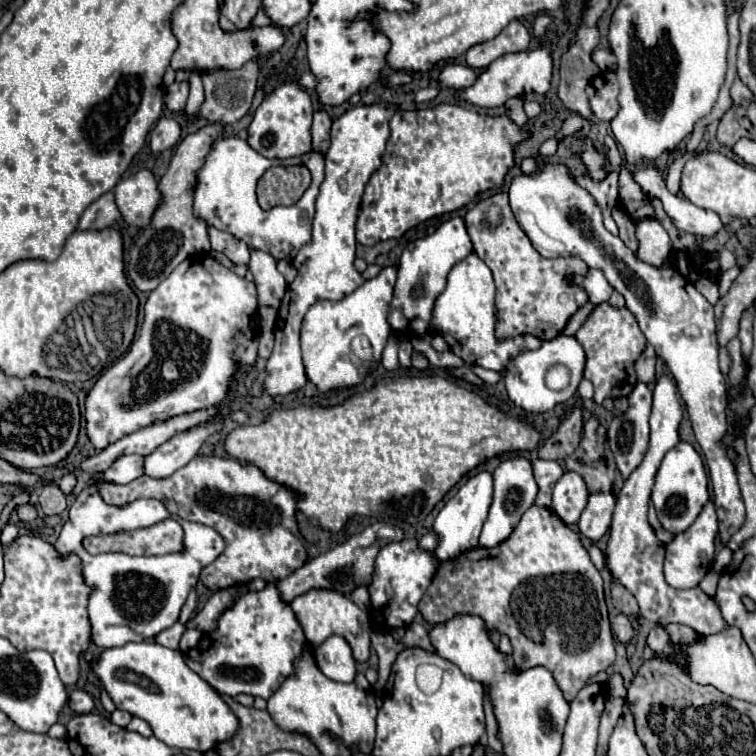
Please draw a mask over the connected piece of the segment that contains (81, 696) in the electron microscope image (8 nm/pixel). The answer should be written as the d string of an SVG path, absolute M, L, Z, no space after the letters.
M81 689L73 691L71 697L69 697L69 707L75 711L75 713L89 713L93 711L95 703L93 703L93 697Z

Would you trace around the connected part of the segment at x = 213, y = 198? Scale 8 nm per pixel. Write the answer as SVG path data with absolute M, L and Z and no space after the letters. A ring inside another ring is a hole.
M219 137L201 171L197 173L197 187L195 187L195 215L203 217L207 225L215 225L217 229L223 229L247 245L267 251L275 261L287 261L293 263L295 255L303 245L311 241L311 223L315 215L315 199L319 193L319 187L323 183L325 169L325 157L319 151L309 151L299 157L289 159L267 159L259 155L255 149L249 147L247 141L239 137ZM273 165L305 165L311 171L311 185L301 195L301 199L291 207L273 207L269 211L263 211L257 203L255 185L259 177Z

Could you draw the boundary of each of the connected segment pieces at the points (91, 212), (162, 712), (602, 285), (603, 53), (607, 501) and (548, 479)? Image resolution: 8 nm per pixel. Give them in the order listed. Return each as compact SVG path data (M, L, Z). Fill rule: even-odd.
M109 191L85 209L83 217L79 219L79 229L83 229L83 231L85 229L105 229L105 227L113 225L119 217L121 217L121 213L115 205L115 193Z
M153 641L127 643L123 647L105 649L99 655L97 663L93 665L93 671L101 679L103 687L107 689L107 693L113 699L113 703L117 705L117 709L129 711L131 715L145 719L151 725L153 735L159 737L159 741L163 741L169 747L205 753L205 751L217 749L219 743L229 741L237 733L239 721L237 721L235 713L229 709L229 705L221 699L221 695L211 685L207 685L197 673L193 673L187 667L181 651L167 649Z
M591 269L591 271L587 273L587 277L573 277L571 281L575 281L577 285L583 285L583 289L587 291L589 301L591 301L593 305L599 305L599 303L609 301L611 293L613 293L611 285L607 283L605 275L599 273L599 269Z
M597 48L592 54L592 59L602 72L617 69L617 59L609 49Z
M613 491L611 493L591 493L589 503L579 519L579 533L589 537L591 541L599 541L611 525L615 501L617 501L617 495Z
M537 459L533 463L533 475L535 481L539 485L539 493L537 493L537 501L535 505L539 507L549 507L551 505L551 493L555 487L555 481L565 473L565 469L561 467L559 461L551 461L551 459Z

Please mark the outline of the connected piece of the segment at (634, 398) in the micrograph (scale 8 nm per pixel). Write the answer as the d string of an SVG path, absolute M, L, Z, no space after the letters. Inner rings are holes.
M637 381L629 393L629 409L613 417L607 439L615 455L615 463L621 475L627 479L631 469L643 461L649 437L649 413L651 413L651 389Z

